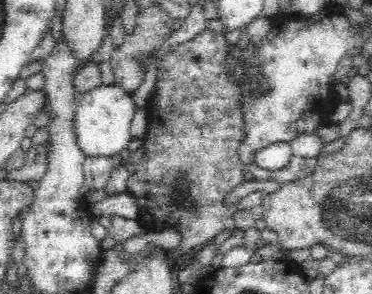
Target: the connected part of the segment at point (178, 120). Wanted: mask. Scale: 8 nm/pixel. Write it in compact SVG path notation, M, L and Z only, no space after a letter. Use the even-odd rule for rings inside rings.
M208 29L202 30L193 39L180 43L176 47L172 47L170 51L162 55L162 59L156 63L156 83L154 83L154 93L150 97L150 101L143 108L146 110L146 116L148 117L146 139L142 140L142 155L135 166L135 172L130 175L128 181L126 181L126 189L132 197L136 200L136 208L138 209L137 223L148 232L164 232L166 230L172 230L180 236L180 243L172 249L165 250L166 262L174 261L182 255L186 255L189 259L192 258L199 250L205 245L208 245L210 241L213 241L216 235L220 235L222 231L234 230L236 221L234 221L234 214L240 211L240 201L237 205L230 205L226 203L228 195L240 187L244 181L251 178L247 173L247 166L240 163L237 157L237 148L239 142L242 140L244 134L244 119L240 108L241 91L237 90L237 87L233 87L232 83L226 79L224 69L224 55L226 55L226 38L224 33L211 31Z

